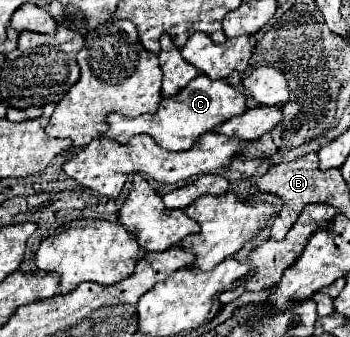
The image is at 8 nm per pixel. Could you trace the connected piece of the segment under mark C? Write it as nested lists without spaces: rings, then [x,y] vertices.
[[[201,74],[195,80],[191,80],[179,94],[171,98],[163,98],[155,114],[143,114],[137,118],[111,114],[109,130],[105,132],[105,136],[117,140],[119,144],[127,144],[133,136],[147,134],[165,150],[187,150],[195,146],[199,136],[211,132],[225,120],[243,114],[245,110],[247,110],[247,96],[243,92],[231,88],[225,80],[211,80]]]

